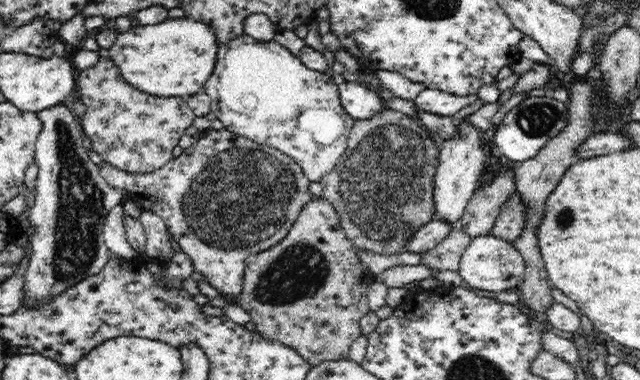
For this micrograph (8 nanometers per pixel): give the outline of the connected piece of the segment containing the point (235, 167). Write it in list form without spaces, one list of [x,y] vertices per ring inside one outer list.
[[[209,129],[193,146],[185,149],[180,156],[173,157],[159,170],[129,174],[103,160],[103,164],[98,165],[98,172],[109,186],[125,192],[124,198],[134,202],[139,210],[150,210],[165,221],[180,250],[193,262],[194,270],[201,273],[215,290],[219,290],[225,301],[240,298],[246,258],[269,250],[284,240],[301,210],[312,198],[311,182],[291,157],[270,146],[237,137],[226,129]]]

